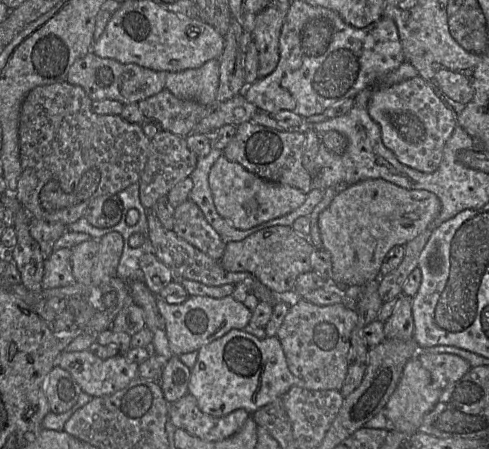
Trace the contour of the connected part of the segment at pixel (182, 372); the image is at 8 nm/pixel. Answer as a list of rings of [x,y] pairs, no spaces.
[[[177,356],[171,357],[164,365],[157,382],[168,403],[174,403],[188,394],[191,368],[181,362]]]

